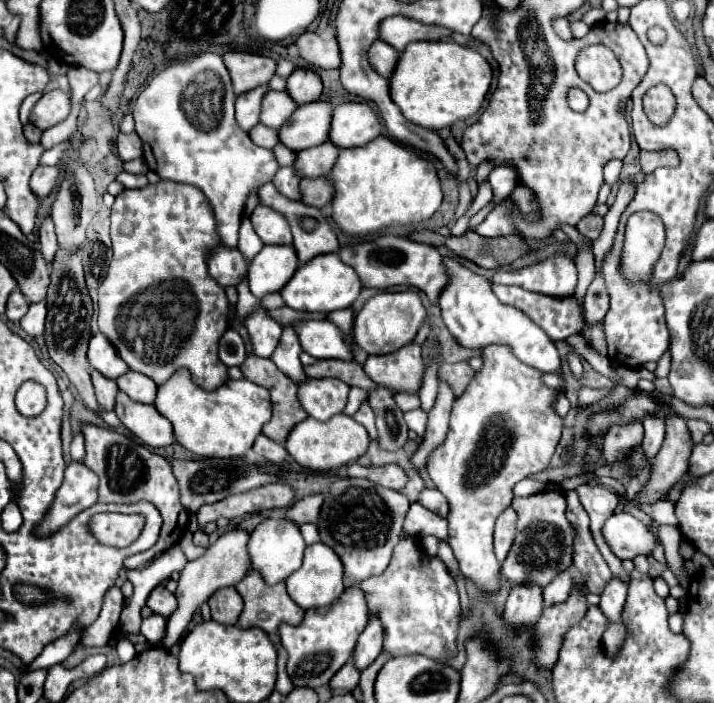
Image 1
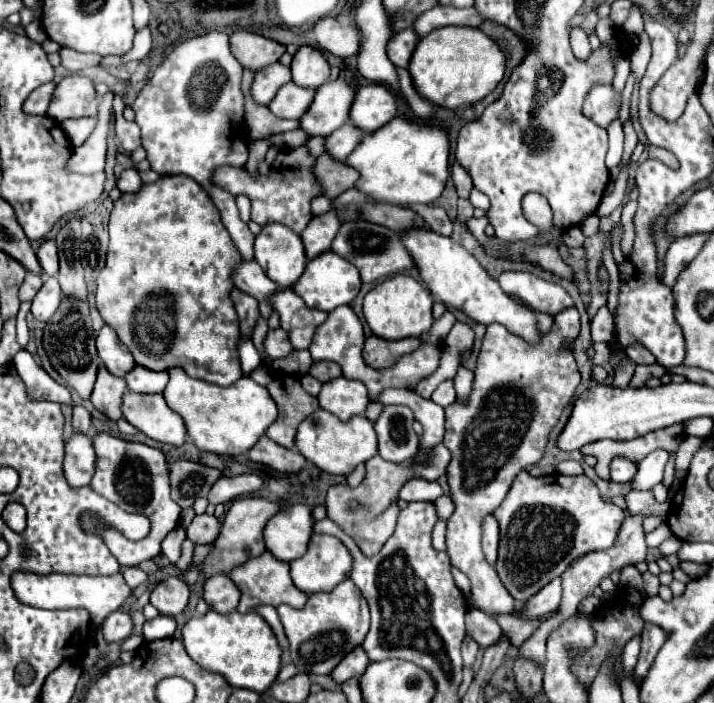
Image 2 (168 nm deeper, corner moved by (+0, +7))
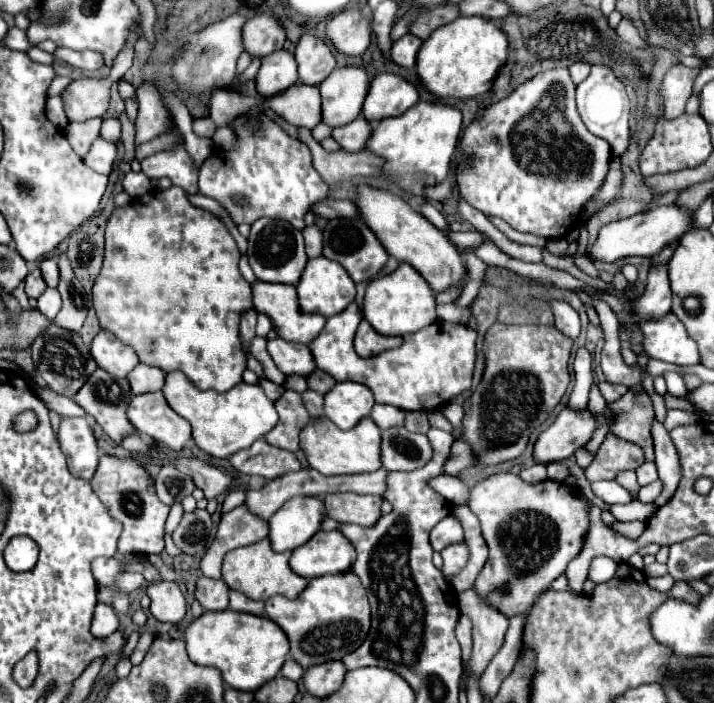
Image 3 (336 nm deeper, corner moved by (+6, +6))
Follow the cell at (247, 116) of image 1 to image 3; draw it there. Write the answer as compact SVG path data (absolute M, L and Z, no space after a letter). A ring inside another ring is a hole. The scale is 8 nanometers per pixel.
M279 50L261 60L261 68L255 76L255 88L263 98L269 98L295 84L297 80L297 62L293 54L287 50Z

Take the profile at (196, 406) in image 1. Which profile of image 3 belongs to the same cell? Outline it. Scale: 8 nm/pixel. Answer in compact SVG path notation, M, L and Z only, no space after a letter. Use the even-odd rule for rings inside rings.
M169 372L165 378L163 394L169 406L193 426L195 444L215 458L229 458L231 454L249 448L277 424L277 410L257 384L239 382L223 394L215 390L203 392L195 388L183 372Z

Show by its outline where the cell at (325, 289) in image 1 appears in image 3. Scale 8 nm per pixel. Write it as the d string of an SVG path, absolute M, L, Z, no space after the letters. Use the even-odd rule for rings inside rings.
M319 256L307 262L297 294L303 310L329 318L355 300L355 282L339 262Z

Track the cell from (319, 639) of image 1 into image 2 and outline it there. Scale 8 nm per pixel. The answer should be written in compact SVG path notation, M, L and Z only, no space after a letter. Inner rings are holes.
M351 579L341 581L329 593L311 593L303 609L293 609L289 605L277 607L279 619L285 627L289 639L289 657L301 673L327 675L333 667L351 653L369 631L369 607L357 585Z

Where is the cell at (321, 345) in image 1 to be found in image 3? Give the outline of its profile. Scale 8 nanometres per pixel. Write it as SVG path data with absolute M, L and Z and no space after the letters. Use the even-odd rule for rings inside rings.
M349 304L343 312L331 316L327 320L319 338L315 338L315 342L309 344L311 354L313 354L319 370L325 370L337 382L351 380L351 382L365 384L373 392L375 402L391 404L401 410L437 410L439 406L447 404L455 394L471 388L473 366L475 366L475 338L477 338L473 328L455 326L455 324L447 324L447 322L437 320L431 326L427 326L415 334L407 334L405 342L395 350L387 350L383 354L377 354L377 358L359 358L353 350L353 338L355 338L357 326L362 319L361 308L357 304Z

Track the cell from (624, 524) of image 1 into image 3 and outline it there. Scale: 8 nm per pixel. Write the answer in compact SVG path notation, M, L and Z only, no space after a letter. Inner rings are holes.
M493 474L493 476L481 480L481 482L471 490L471 502L467 502L467 506L469 506L471 512L475 512L477 518L481 520L481 530L483 530L485 542L487 542L487 546L489 546L489 560L487 560L485 568L481 570L477 582L475 582L475 590L477 590L481 596L485 596L499 612L503 612L503 614L509 616L509 618L515 616L515 614L527 612L527 610L535 604L535 598L537 598L557 576L561 576L561 574L565 572L567 564L581 552L581 548L583 548L583 538L585 538L587 530L589 530L589 502L587 502L583 490L581 490L579 486L569 486L569 484L565 484L565 482L555 482L555 480L545 480L545 482L537 482L537 484L527 484L527 482L523 482L517 474Z

